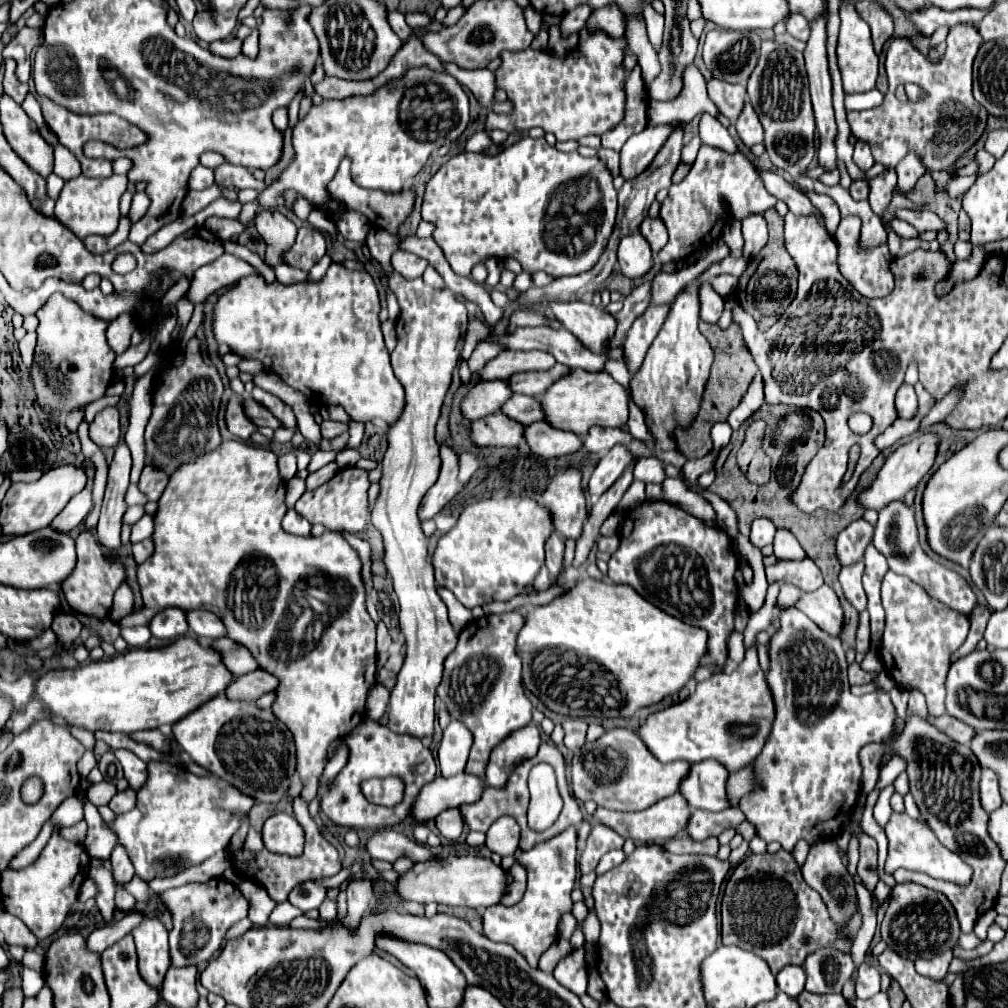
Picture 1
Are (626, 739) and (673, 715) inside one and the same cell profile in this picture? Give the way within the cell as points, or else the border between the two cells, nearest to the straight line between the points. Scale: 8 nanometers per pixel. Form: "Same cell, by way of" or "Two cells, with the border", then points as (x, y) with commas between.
Two cells, with the border (635, 728), (636, 734), (645, 744), (645, 747), (661, 763), (685, 760), (691, 765)

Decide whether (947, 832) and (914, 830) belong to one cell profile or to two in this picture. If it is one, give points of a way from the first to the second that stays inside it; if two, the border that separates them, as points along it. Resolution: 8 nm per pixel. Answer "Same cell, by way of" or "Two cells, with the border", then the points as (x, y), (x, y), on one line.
Two cells, with the border (969, 866), (958, 854), (948, 850), (926, 824)

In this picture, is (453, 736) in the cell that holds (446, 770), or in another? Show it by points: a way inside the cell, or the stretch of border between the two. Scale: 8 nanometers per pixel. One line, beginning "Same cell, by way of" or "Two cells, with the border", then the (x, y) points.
Same cell, by way of (452, 753)

